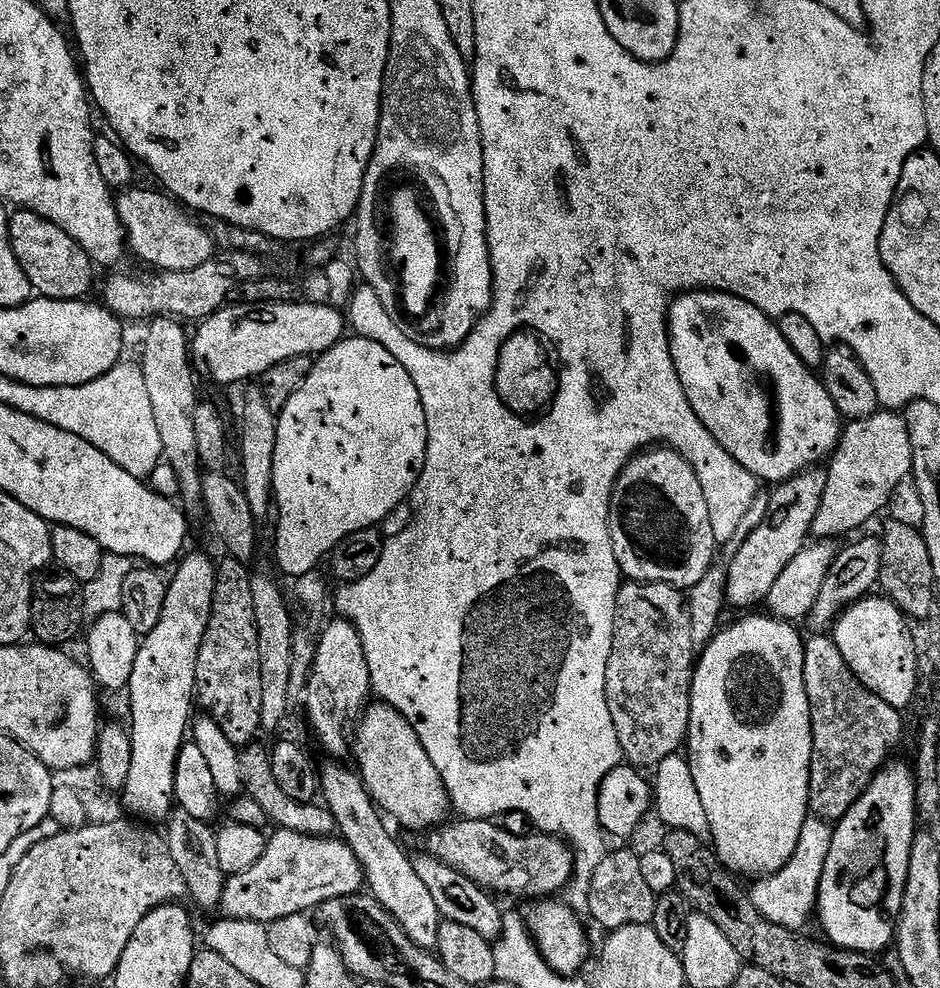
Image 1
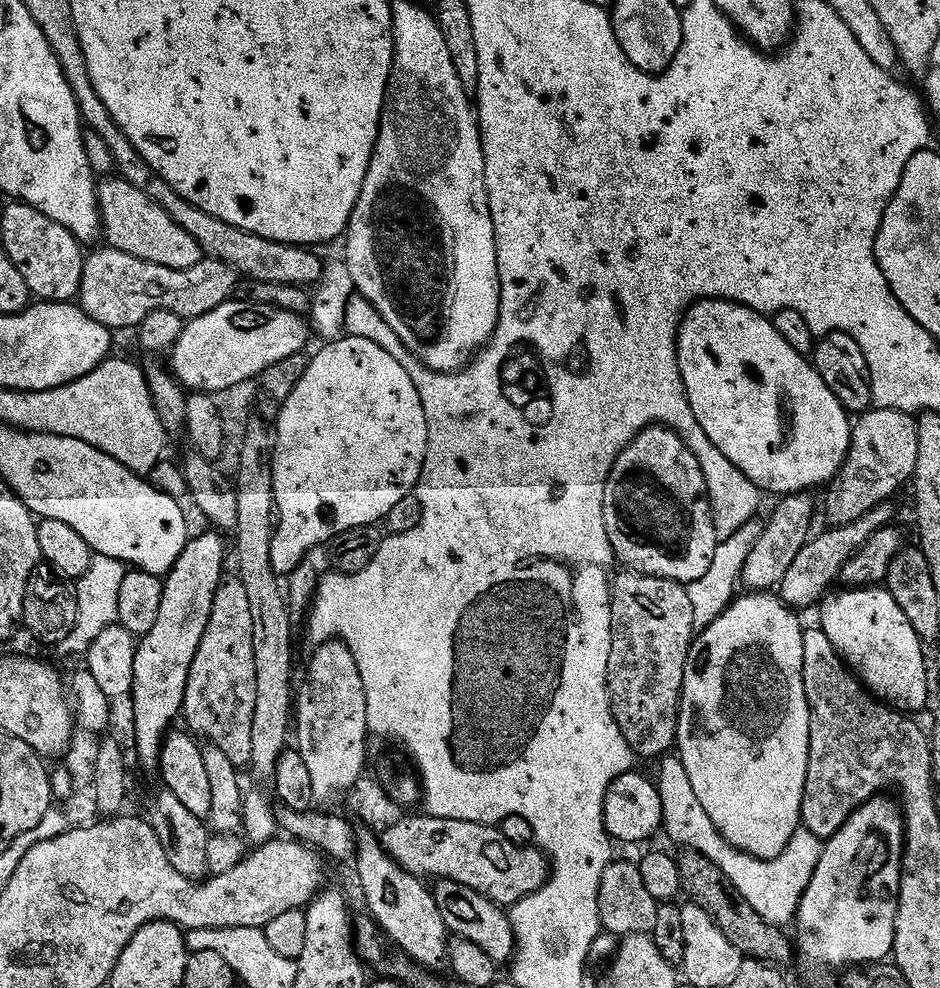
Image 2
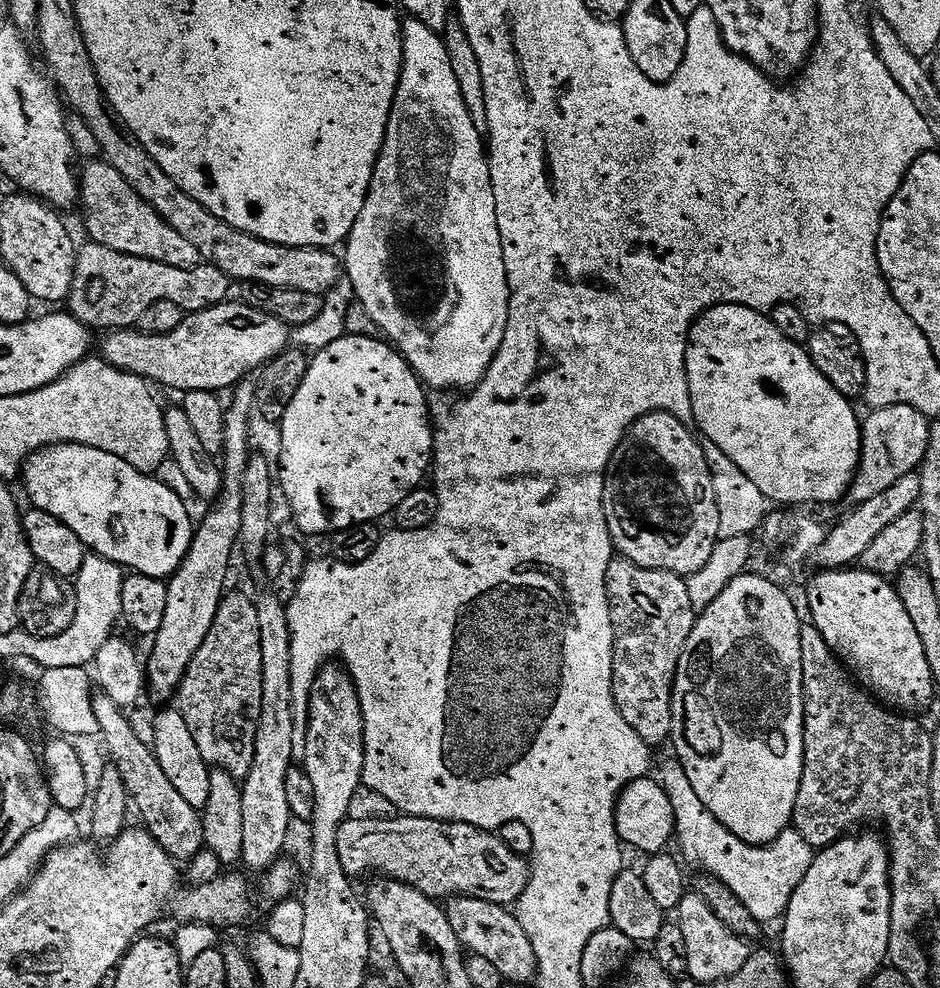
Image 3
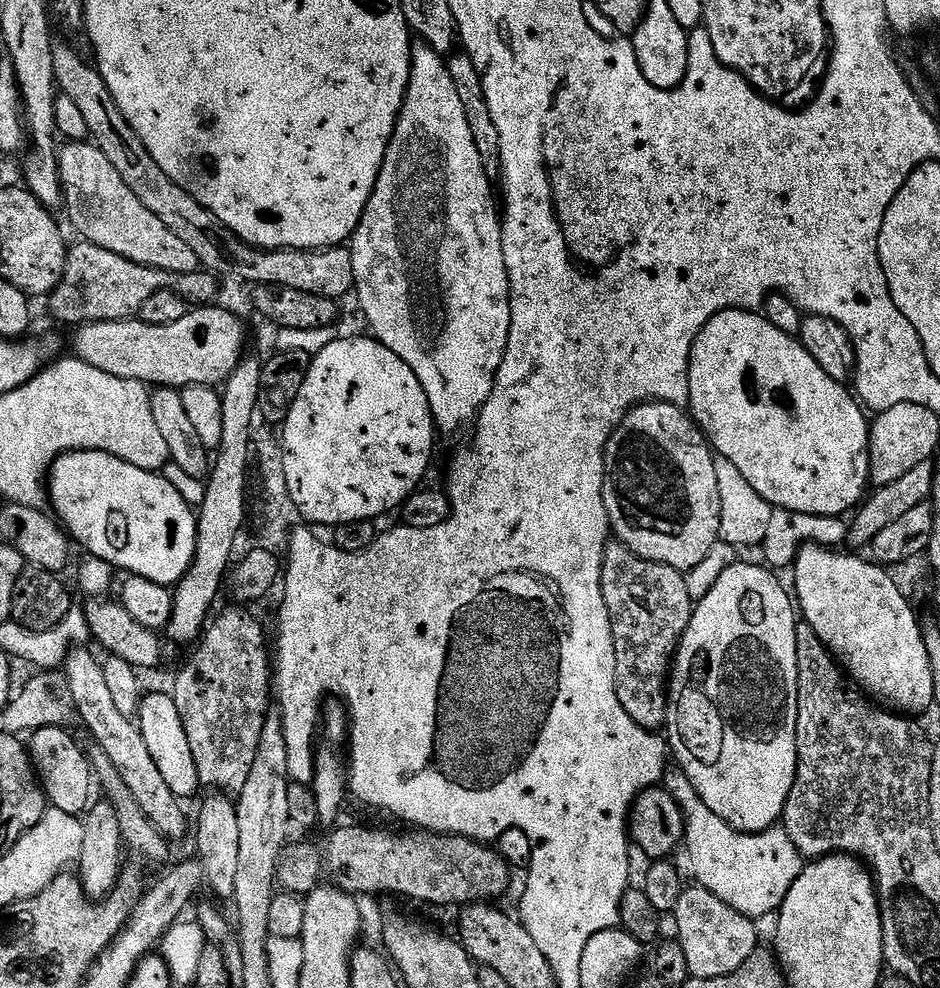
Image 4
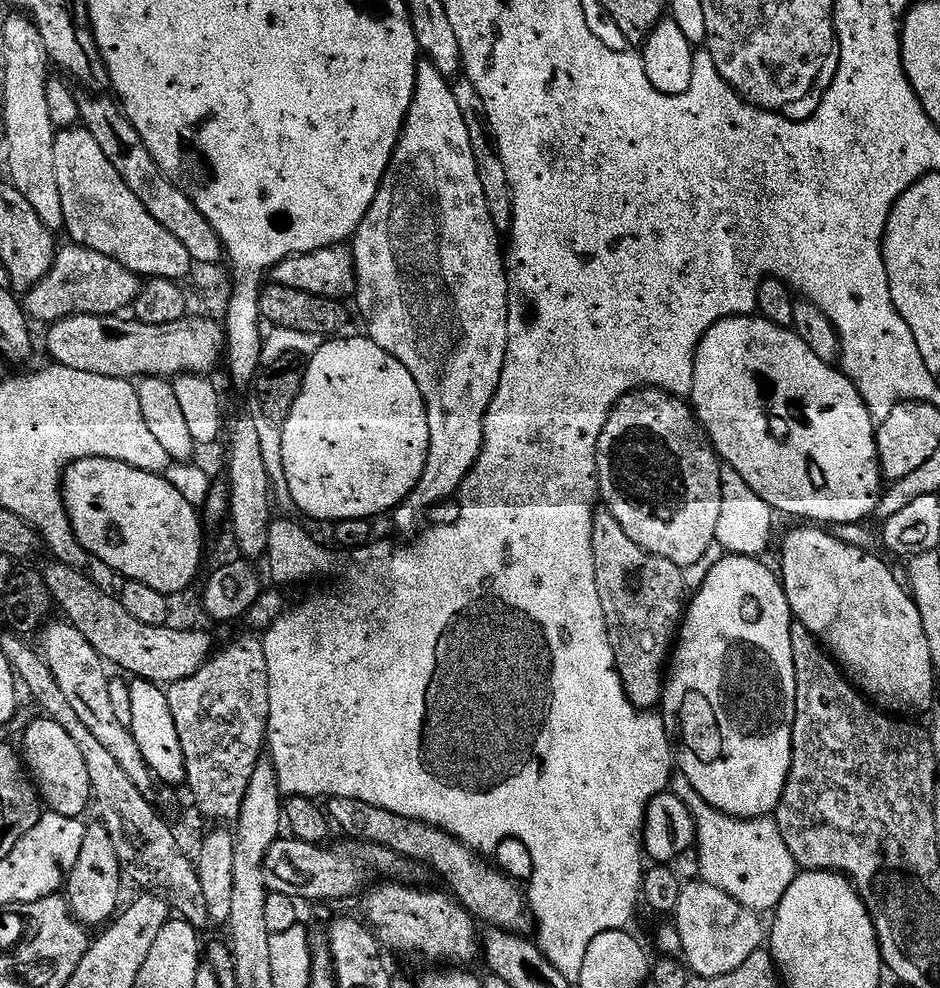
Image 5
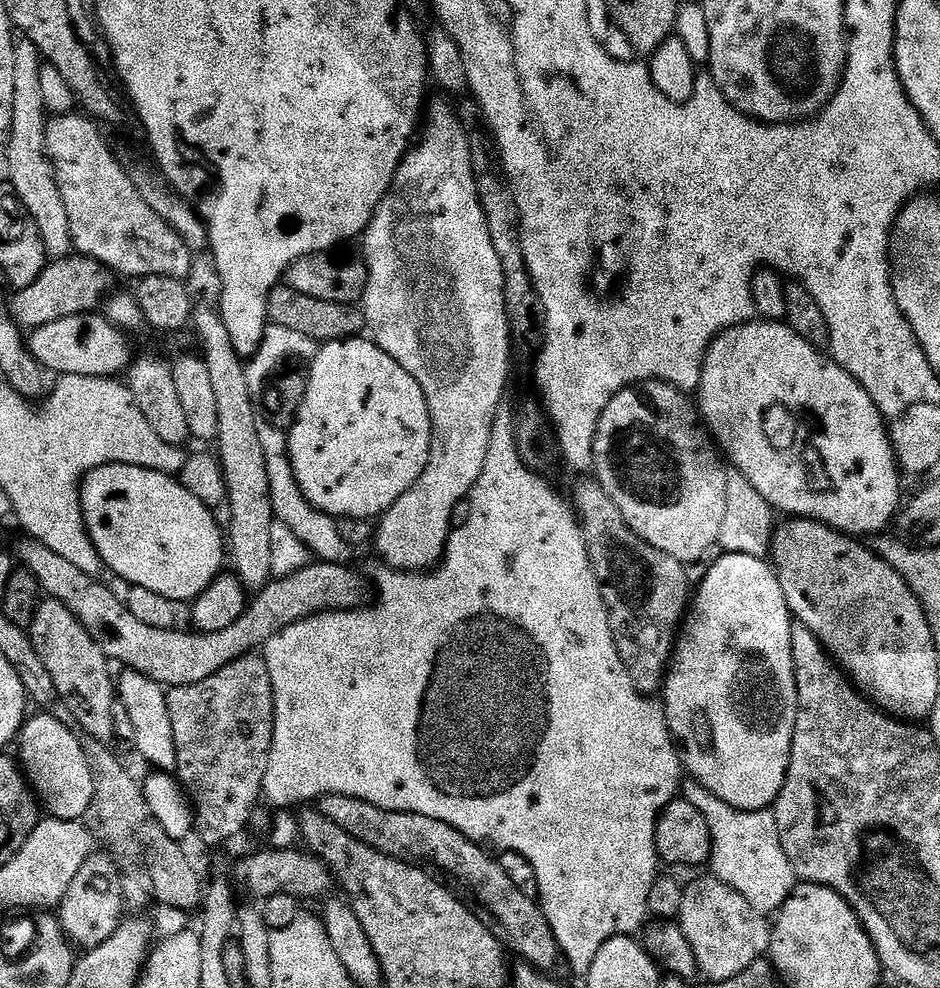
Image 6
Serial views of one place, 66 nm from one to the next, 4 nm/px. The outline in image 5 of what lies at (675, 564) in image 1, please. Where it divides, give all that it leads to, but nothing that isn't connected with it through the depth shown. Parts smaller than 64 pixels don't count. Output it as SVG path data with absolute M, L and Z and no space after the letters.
M637 388L634 392L627 392L617 404L612 407L612 412L606 418L606 426L602 426L602 434L598 438L598 450L596 451L596 476L600 479L600 496L606 503L606 510L614 518L618 518L618 526L642 546L650 554L658 558L666 558L666 562L674 562L680 569L693 566L698 562L702 554L706 553L710 544L716 542L716 531L718 530L718 518L722 514L722 482L720 481L720 470L722 461L716 454L707 432L700 426L696 419L696 413L681 397L671 396L669 392L661 388Z

